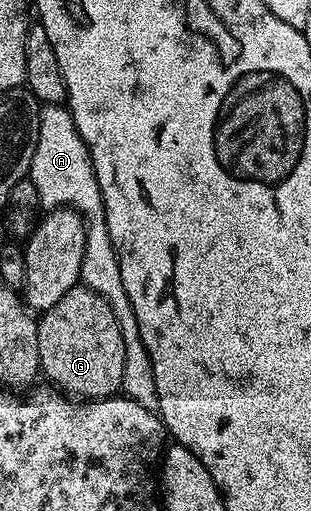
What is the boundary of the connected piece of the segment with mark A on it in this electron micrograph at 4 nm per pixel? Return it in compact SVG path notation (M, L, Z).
M47 104L37 109L34 153L30 159L28 179L35 187L38 203L43 209L73 208L82 217L88 229L79 279L85 287L90 288L109 303L114 301L114 296L118 296L118 288L123 288L123 284L119 274L118 259L111 246L111 238L107 234L99 184L96 182L86 143L78 135L74 124L70 122L61 105Z

